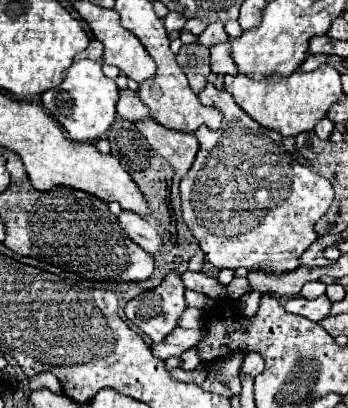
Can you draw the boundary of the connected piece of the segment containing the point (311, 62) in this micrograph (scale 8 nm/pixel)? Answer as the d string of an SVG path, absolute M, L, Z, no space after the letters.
M320 53L320 55L308 55L300 69L302 69L302 71L312 71L312 69L320 67L322 63L326 63L328 59L330 59L330 55L324 55L324 53Z

